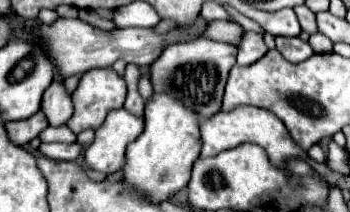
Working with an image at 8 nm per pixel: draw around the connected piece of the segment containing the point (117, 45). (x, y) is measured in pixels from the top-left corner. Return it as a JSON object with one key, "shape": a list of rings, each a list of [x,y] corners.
{"shape":[[[59,18],[52,25],[43,25],[39,35],[49,43],[49,57],[55,61],[61,77],[71,77],[75,73],[85,73],[95,67],[111,67],[117,59],[125,63],[135,63],[139,67],[149,67],[165,49],[165,35],[153,29],[113,29],[103,31],[79,18]]]}

